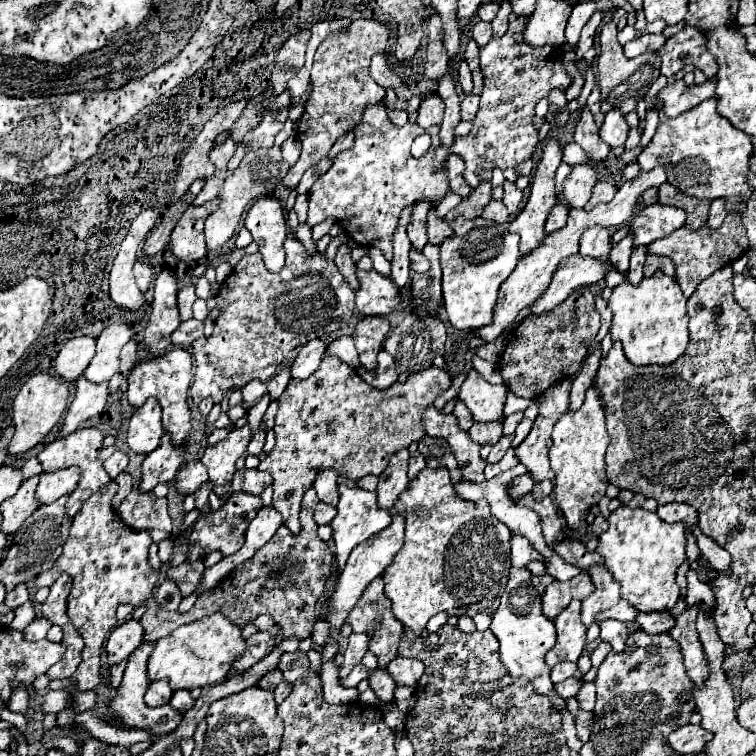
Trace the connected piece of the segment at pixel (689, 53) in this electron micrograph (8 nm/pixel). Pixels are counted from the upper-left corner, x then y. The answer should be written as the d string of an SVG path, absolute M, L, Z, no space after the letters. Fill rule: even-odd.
M686 26L676 36L668 38L668 42L658 50L658 56L662 58L662 74L666 78L680 72L684 66L694 64L700 68L706 78L714 78L718 72L716 58L706 48L706 36L704 30Z

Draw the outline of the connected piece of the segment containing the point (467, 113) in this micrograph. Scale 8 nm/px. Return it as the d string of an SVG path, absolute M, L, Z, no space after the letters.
M474 94L466 96L462 102L462 120L474 120L478 108L480 108L480 96Z

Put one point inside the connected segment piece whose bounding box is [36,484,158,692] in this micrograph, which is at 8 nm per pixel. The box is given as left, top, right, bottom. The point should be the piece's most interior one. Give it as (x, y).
(108, 562)

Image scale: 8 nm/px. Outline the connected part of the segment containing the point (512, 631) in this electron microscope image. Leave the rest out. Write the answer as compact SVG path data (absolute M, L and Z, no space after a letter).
M510 568L510 580L508 580L506 592L502 596L500 608L492 614L490 630L494 632L494 636L500 642L500 656L502 656L500 660L510 670L510 676L528 678L534 684L534 690L538 694L550 698L551 702L562 714L562 730L568 747L570 750L579 752L580 748L574 748L574 746L568 744L568 736L572 736L572 732L578 738L574 719L566 707L566 702L556 696L554 684L550 680L550 666L544 660L546 652L552 648L552 644L556 644L556 628L554 628L554 622L542 614L540 594L528 580L530 580L530 572L526 568Z

